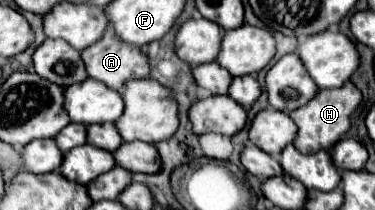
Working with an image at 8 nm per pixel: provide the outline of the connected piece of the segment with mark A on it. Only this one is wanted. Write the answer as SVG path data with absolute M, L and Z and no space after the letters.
M112 27L106 29L102 41L96 41L82 51L82 61L88 77L114 91L122 91L128 79L148 77L150 71L146 55L138 47L118 41Z

